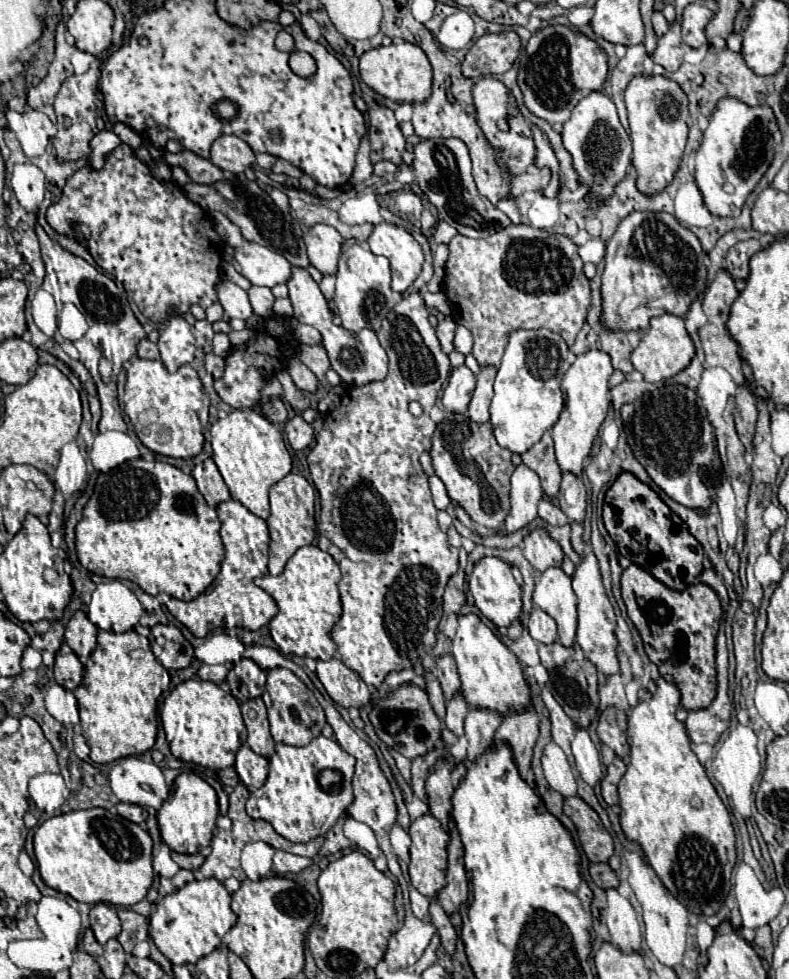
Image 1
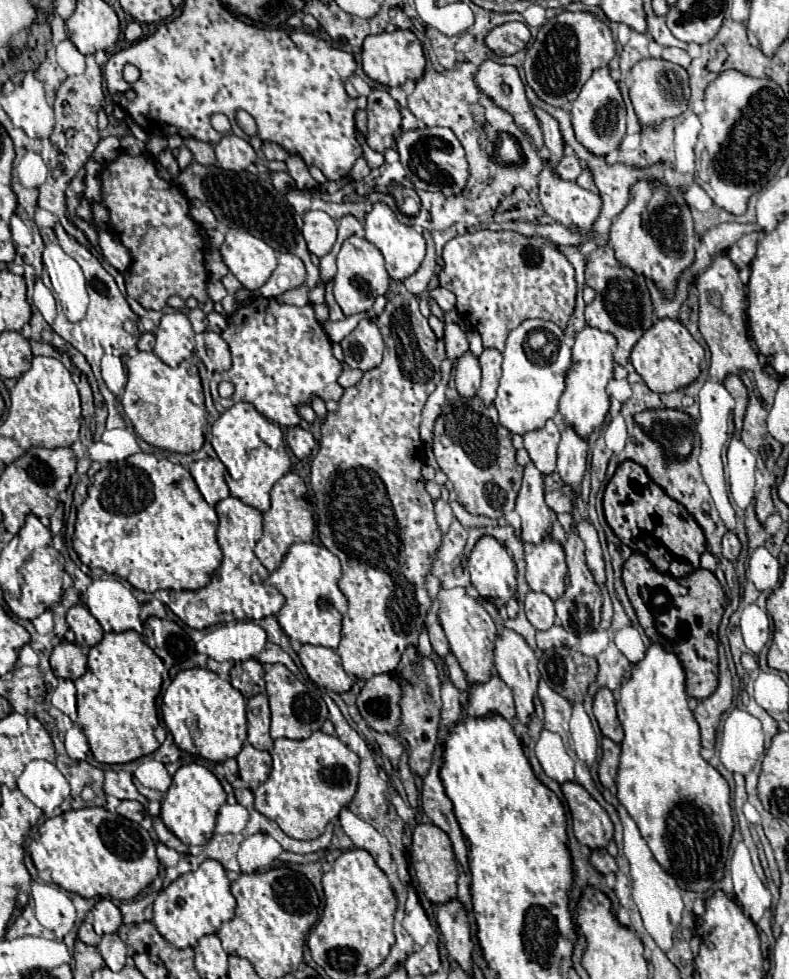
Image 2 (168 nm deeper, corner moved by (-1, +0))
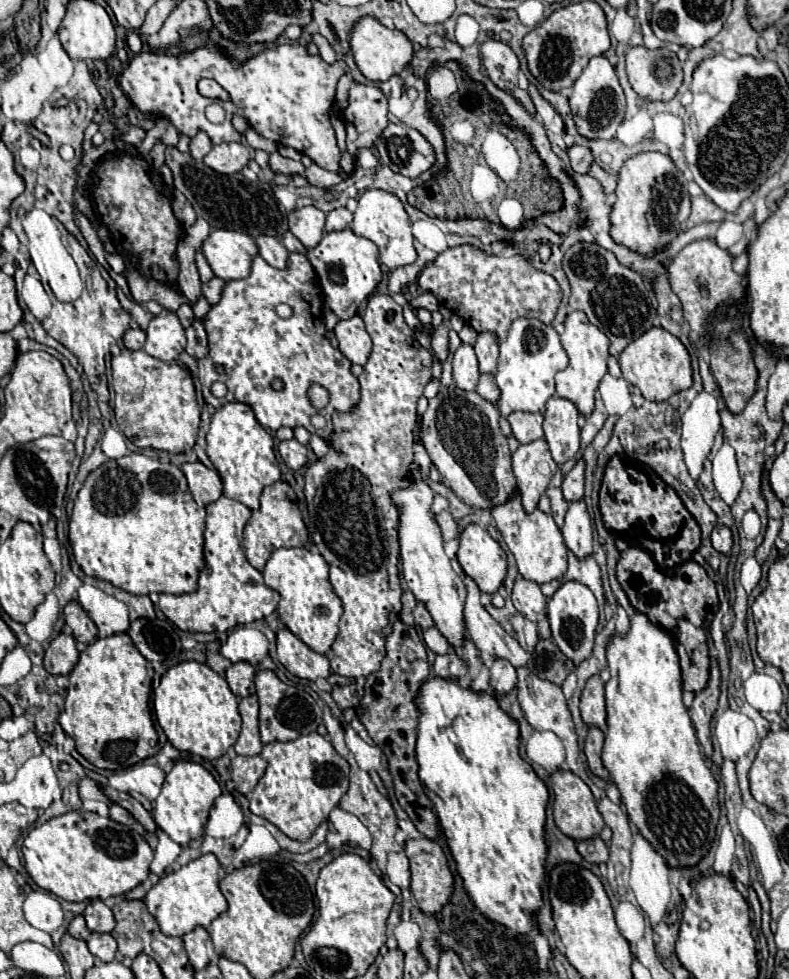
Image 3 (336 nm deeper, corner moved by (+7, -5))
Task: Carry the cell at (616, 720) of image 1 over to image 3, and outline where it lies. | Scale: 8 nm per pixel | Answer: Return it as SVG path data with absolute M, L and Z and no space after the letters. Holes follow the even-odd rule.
M600 677L590 679L586 683L582 697L580 697L580 713L586 725L598 727L602 733L606 733L606 703L604 703L604 683Z

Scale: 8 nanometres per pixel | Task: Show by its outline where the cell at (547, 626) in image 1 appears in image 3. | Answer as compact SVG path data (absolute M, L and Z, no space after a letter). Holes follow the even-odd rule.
M522 577L516 579L514 591L512 591L512 601L514 607L530 621L538 621L538 617L542 615L542 611L546 609L546 597L542 595L540 587L532 581L526 581Z

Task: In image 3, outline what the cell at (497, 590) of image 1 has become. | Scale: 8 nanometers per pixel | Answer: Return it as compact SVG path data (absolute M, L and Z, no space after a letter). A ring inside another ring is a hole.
M468 525L460 535L458 563L482 593L496 593L506 577L506 553L480 527Z

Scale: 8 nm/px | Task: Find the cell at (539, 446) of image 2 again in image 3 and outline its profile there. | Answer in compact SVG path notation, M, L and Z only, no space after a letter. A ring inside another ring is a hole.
M522 411L518 415L510 415L508 423L512 425L512 433L518 439L520 445L528 445L536 439L544 437L544 429L542 429L542 415L522 415Z

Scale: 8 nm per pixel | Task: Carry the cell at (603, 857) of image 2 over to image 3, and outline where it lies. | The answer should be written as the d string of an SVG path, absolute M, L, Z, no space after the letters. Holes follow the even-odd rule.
M586 839L586 841L578 841L576 843L578 853L588 861L588 863L606 863L608 861L608 849L604 845L602 839Z

